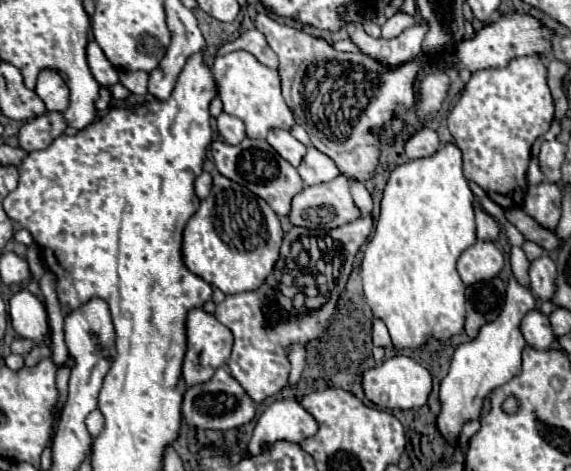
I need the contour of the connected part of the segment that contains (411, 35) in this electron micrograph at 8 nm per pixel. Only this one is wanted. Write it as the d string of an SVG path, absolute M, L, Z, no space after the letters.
M421 19L417 21L417 25L405 29L395 39L373 39L359 23L349 23L345 25L345 29L349 33L349 39L359 47L361 53L379 61L387 69L415 61L421 55L421 39L425 37L425 23L421 23Z

